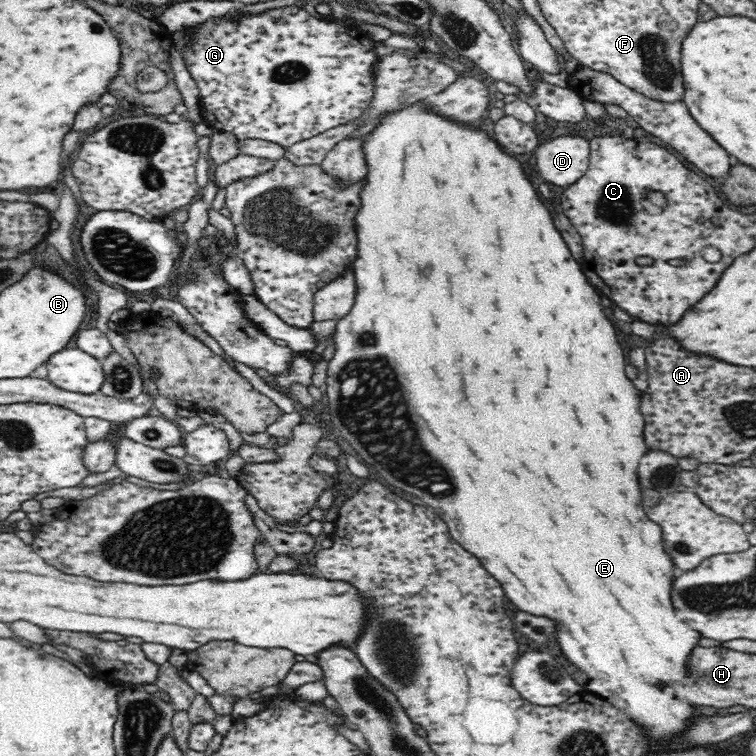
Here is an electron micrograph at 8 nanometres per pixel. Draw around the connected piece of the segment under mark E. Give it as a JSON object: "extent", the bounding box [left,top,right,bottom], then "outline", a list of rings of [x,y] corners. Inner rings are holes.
{"extent":[326,101,701,744],"outline":[[[426,101],[418,102],[418,104],[402,108],[402,110],[394,110],[376,121],[380,124],[371,133],[364,136],[363,150],[368,164],[368,175],[366,176],[367,182],[364,184],[364,188],[360,190],[361,208],[354,220],[356,235],[358,235],[358,256],[353,262],[356,298],[354,298],[354,306],[350,308],[350,312],[337,321],[333,344],[331,344],[335,346],[335,353],[333,358],[327,362],[326,398],[328,399],[328,410],[330,410],[330,416],[332,417],[331,424],[334,424],[335,428],[338,429],[340,436],[346,438],[352,444],[352,448],[362,456],[362,460],[366,460],[368,464],[372,464],[378,470],[378,474],[386,480],[387,484],[396,486],[396,488],[400,488],[400,490],[404,490],[404,492],[408,492],[412,496],[418,496],[424,504],[428,504],[432,508],[444,510],[444,522],[450,526],[452,538],[462,542],[460,546],[464,546],[470,554],[474,554],[482,562],[482,566],[502,584],[506,596],[510,598],[510,602],[518,610],[528,612],[532,616],[546,616],[546,618],[556,622],[556,642],[562,649],[562,654],[570,664],[574,664],[586,674],[586,684],[583,687],[585,693],[601,696],[612,706],[625,710],[629,714],[629,718],[637,726],[641,726],[645,730],[645,736],[653,744],[660,742],[660,740],[676,738],[676,736],[680,736],[684,732],[684,728],[692,722],[694,716],[698,718],[701,715],[696,713],[696,705],[685,703],[678,697],[674,697],[670,690],[667,689],[671,683],[674,683],[674,685],[687,684],[690,679],[690,675],[688,675],[688,657],[692,655],[690,650],[694,651],[694,648],[699,646],[700,634],[692,626],[680,622],[676,618],[676,614],[674,614],[674,606],[672,606],[672,600],[670,600],[672,580],[674,580],[674,562],[664,550],[660,526],[656,522],[652,522],[644,514],[644,508],[642,508],[640,484],[638,484],[638,460],[648,452],[648,448],[646,448],[644,436],[642,436],[642,432],[644,432],[644,416],[640,414],[640,392],[634,388],[634,384],[624,374],[626,358],[624,358],[624,352],[622,352],[622,348],[620,348],[620,344],[616,340],[616,332],[614,332],[612,322],[606,318],[602,306],[598,304],[596,294],[600,294],[600,292],[590,286],[590,281],[584,275],[578,261],[570,254],[566,242],[562,240],[560,232],[556,230],[556,226],[552,222],[550,212],[542,206],[542,202],[538,200],[538,194],[534,192],[532,184],[524,178],[520,164],[512,156],[504,154],[502,152],[504,149],[500,148],[496,141],[491,140],[485,131],[480,128],[473,129],[472,125],[470,125],[470,128],[466,128],[464,124],[460,124],[455,120],[448,120],[437,114],[437,112],[432,112]]]}

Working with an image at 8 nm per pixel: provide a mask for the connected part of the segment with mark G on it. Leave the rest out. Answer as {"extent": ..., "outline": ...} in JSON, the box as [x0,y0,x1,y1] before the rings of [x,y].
{"extent":[181,5,378,149],"outline":[[[278,5],[273,7],[272,10],[262,12],[262,14],[240,12],[238,16],[235,16],[234,12],[230,12],[230,14],[224,14],[224,16],[216,16],[216,18],[208,20],[208,22],[204,22],[204,24],[192,27],[188,30],[188,35],[190,35],[190,38],[186,42],[186,47],[181,49],[181,53],[183,54],[184,63],[186,63],[186,69],[188,69],[188,73],[196,82],[201,96],[203,120],[206,125],[211,126],[215,131],[230,132],[239,140],[248,138],[266,140],[267,142],[280,144],[283,148],[288,149],[302,140],[309,140],[335,126],[357,119],[365,111],[370,99],[373,97],[375,66],[378,63],[378,58],[374,53],[375,41],[372,41],[360,29],[360,26],[355,24],[316,19],[316,17],[310,15],[298,5]]]}

